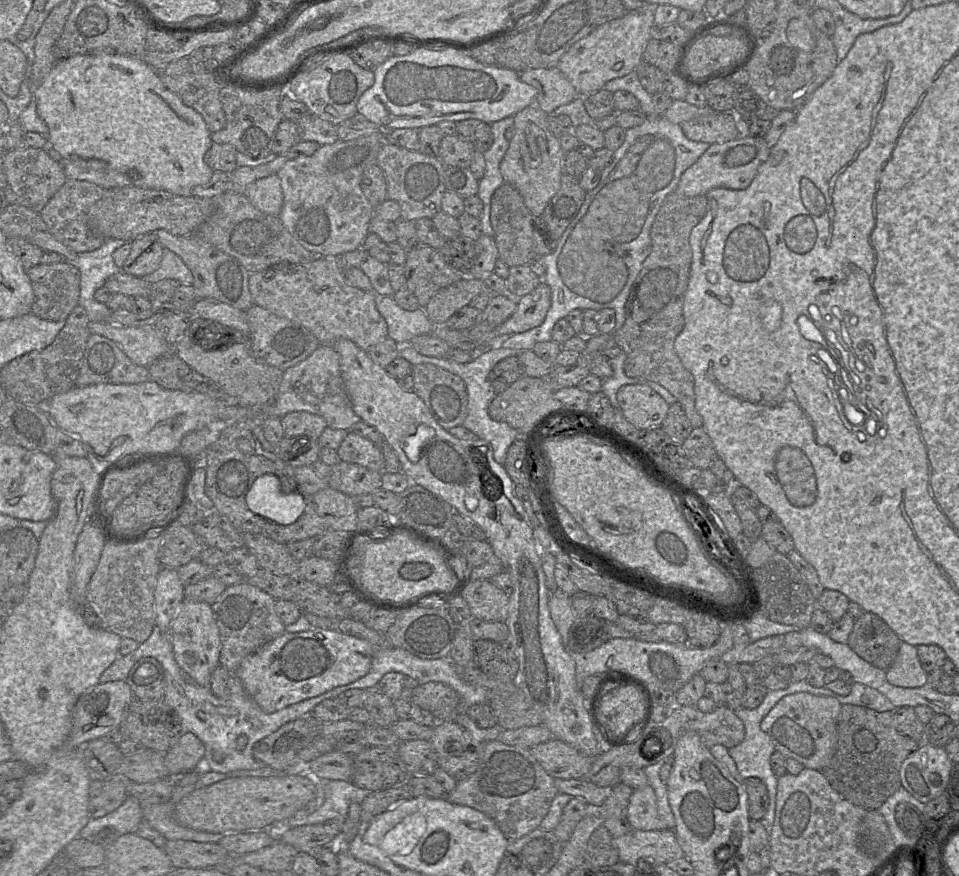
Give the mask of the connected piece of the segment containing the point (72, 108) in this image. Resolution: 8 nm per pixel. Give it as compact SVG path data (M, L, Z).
M99 52L99 53L90 53L90 54L77 54L77 55L68 57L66 59L58 59L56 63L54 64L53 68L51 69L51 71L43 80L43 82L35 90L34 100L36 101L36 108L37 108L37 112L39 116L49 128L49 138L48 138L49 146L48 146L47 151L51 153L53 156L60 156L63 159L63 161L71 161L75 165L79 167L83 167L85 169L89 169L89 170L108 169L108 166L109 166L110 169L112 169L113 171L118 171L120 173L125 173L125 174L133 174L134 186L139 186L141 188L148 188L148 189L164 190L172 194L181 195L181 196L194 196L194 195L191 195L192 189L196 186L206 184L207 182L209 182L209 180L211 179L213 175L214 170L204 160L205 153L208 151L208 149L211 147L213 143L211 140L212 133L208 129L202 115L199 112L197 112L195 109L193 109L192 107L187 106L177 94L170 91L160 79L158 71L152 66L150 66L148 63L146 63L141 58L141 56L130 56L130 55L119 54L116 52Z

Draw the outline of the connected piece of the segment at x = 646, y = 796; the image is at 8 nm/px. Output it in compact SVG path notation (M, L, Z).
M649 784L633 791L627 808L627 819L631 829L643 831L667 829L667 824L658 813L654 790Z

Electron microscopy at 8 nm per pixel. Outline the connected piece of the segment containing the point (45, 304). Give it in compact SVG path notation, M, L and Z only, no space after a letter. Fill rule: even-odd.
M70 262L42 264L27 270L34 292L30 313L44 320L65 321L79 305L80 272Z

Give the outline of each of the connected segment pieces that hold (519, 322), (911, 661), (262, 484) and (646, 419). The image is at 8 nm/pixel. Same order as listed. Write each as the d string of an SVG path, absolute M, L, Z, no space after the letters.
M541 280L541 283L533 291L517 299L515 312L504 323L495 328L497 341L541 325L550 305L551 290Z
M902 642L895 661L886 670L886 678L891 685L901 688L919 688L928 683L928 673L920 663L915 646Z
M259 476L246 495L246 504L255 514L280 525L294 523L306 507L298 493L284 493L277 477Z
M628 384L617 392L618 409L639 430L661 427L669 404L644 384Z

